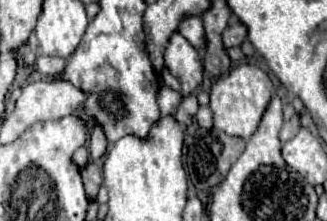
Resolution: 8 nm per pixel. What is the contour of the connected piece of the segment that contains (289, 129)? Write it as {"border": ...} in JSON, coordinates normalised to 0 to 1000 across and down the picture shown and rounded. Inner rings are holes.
{"border":[[[902,511],[884,548],[865,557],[865,584],[859,584],[859,611],[853,611],[865,647],[884,638],[884,629],[896,629],[896,620],[908,611],[908,593],[920,584],[920,548],[914,548],[914,529],[920,529],[920,511]]]}

